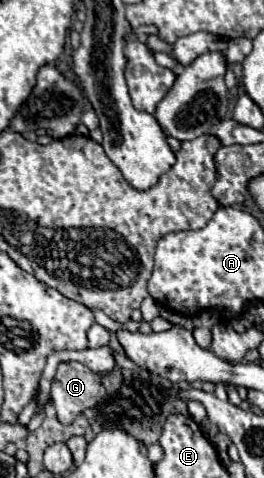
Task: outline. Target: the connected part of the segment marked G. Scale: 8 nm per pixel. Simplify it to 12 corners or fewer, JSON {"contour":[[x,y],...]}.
{"contour":[[79,361],[57,367],[51,399],[61,423],[97,403],[101,377]]}

